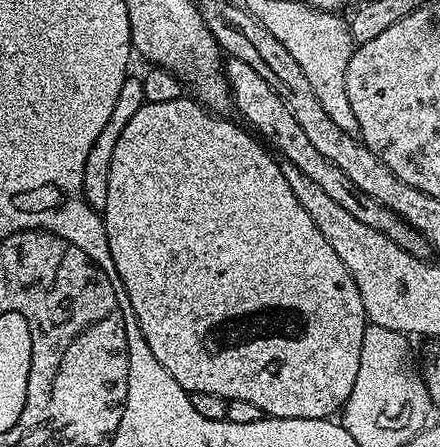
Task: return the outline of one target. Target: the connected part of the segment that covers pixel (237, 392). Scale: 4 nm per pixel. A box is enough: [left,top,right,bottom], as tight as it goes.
[103,95,367,418]

